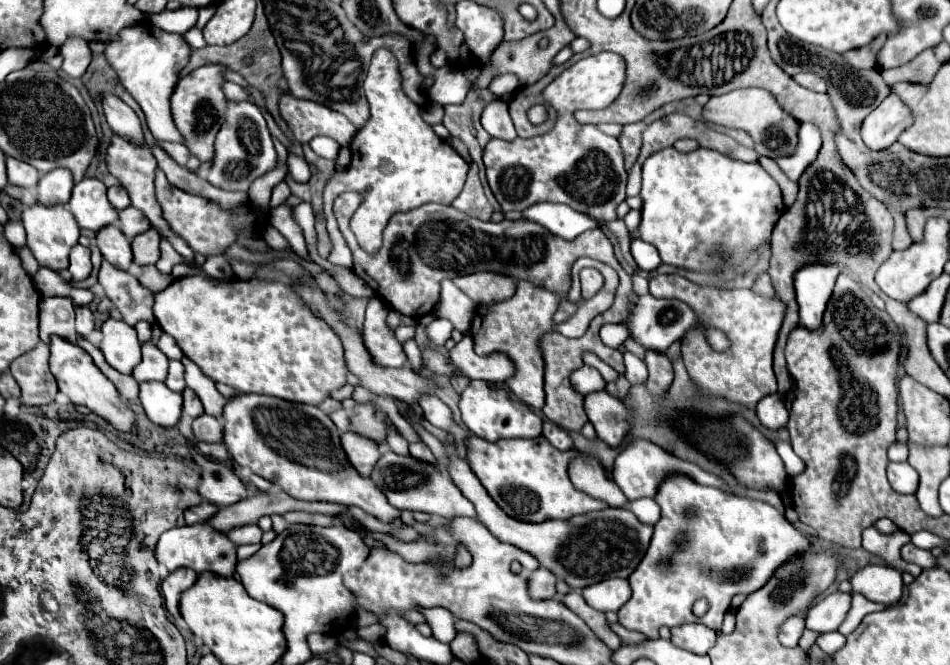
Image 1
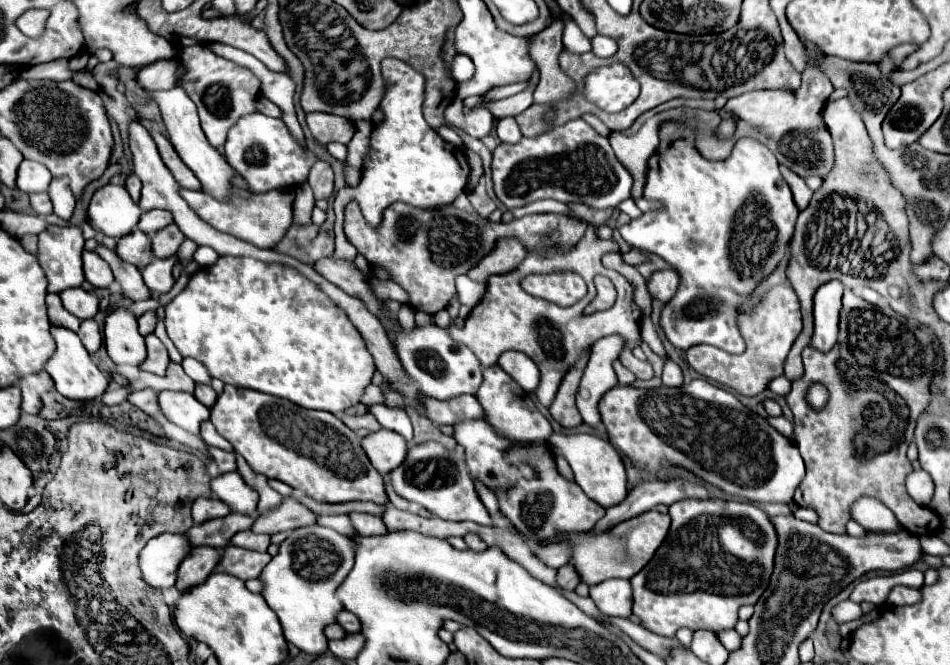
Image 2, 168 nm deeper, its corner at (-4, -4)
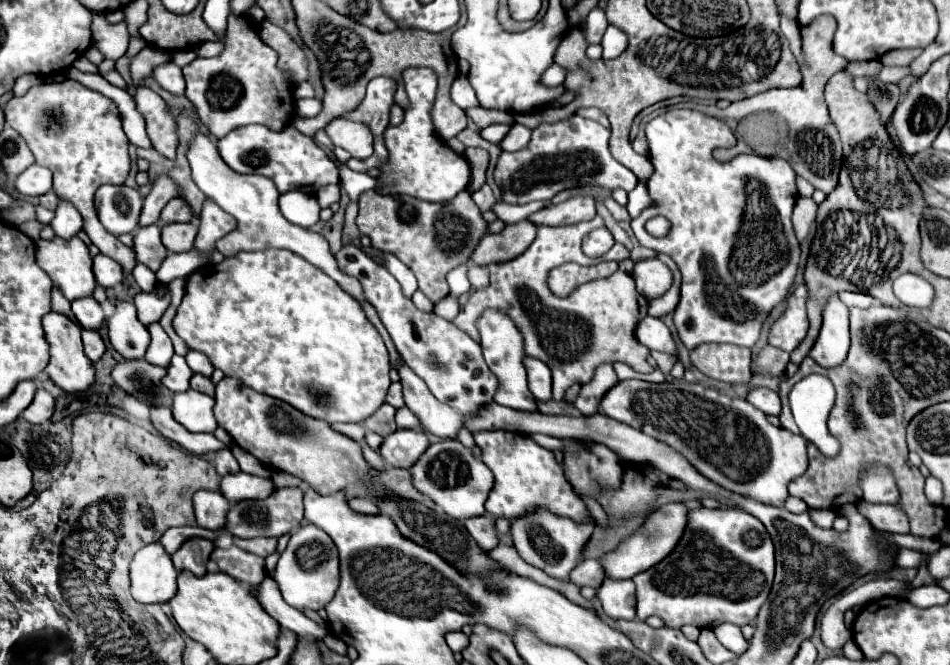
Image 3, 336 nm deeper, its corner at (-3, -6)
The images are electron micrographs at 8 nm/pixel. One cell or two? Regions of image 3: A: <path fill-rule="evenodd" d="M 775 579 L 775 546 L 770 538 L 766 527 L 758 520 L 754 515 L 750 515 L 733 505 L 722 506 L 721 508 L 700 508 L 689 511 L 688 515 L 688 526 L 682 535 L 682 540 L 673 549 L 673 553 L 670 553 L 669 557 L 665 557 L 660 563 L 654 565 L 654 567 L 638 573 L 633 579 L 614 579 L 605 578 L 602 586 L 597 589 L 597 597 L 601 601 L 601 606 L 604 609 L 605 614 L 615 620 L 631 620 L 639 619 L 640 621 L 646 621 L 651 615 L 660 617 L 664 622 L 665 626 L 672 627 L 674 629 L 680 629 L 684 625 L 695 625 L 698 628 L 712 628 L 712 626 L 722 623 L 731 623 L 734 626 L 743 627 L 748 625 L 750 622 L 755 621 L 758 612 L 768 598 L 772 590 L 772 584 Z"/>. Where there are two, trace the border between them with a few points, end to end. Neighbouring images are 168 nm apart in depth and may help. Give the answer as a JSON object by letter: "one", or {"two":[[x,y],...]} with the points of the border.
{"A":{"two":[[632,579],[635,599],[637,618]]}}

